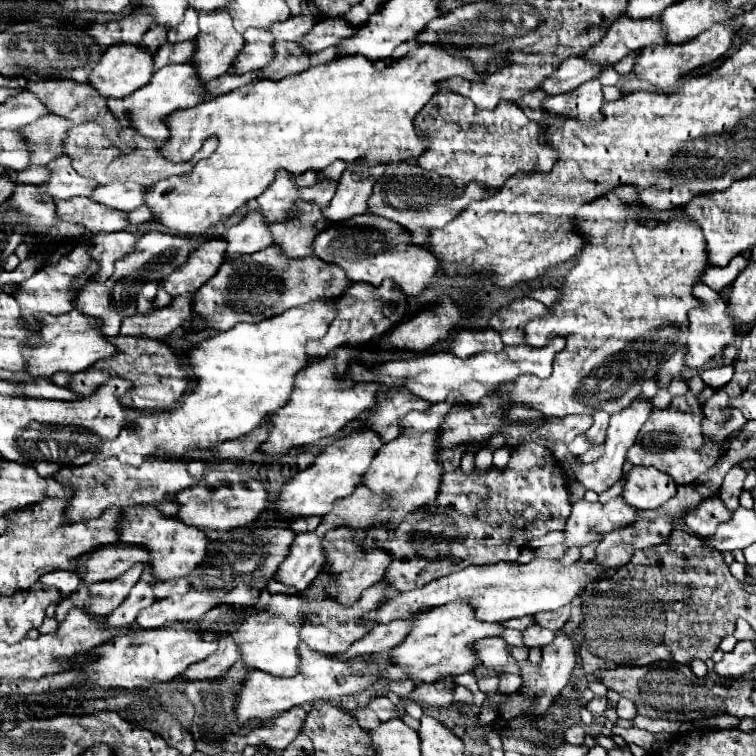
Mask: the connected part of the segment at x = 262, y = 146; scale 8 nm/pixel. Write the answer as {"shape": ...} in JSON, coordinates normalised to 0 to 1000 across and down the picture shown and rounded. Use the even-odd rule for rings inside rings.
{"shape":[[[562,61],[562,71],[557,71],[557,79],[536,77],[520,82],[507,93],[499,93],[493,82],[488,82],[483,74],[456,74],[409,90],[398,98],[380,101],[369,108],[340,106],[282,132],[271,132],[255,143],[234,146],[224,151],[224,156],[218,156],[218,164],[224,164],[224,185],[213,196],[218,212],[253,214],[255,204],[279,180],[290,185],[290,193],[276,212],[269,212],[258,220],[255,230],[224,235],[218,241],[194,246],[192,272],[202,280],[202,291],[213,294],[224,307],[237,307],[239,312],[266,312],[274,307],[276,299],[287,296],[298,286],[306,286],[332,262],[340,262],[361,241],[361,228],[366,225],[398,233],[409,225],[425,228],[443,212],[454,212],[459,217],[478,212],[493,220],[552,209],[560,204],[567,188],[562,188],[562,183],[549,175],[546,159],[554,146],[567,135],[567,130],[581,119],[581,108],[599,101],[642,103],[642,98],[628,95],[620,79],[594,74],[591,63]]]}

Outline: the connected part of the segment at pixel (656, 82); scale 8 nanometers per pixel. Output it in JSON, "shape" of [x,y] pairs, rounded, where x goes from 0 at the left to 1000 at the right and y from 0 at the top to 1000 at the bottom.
{"shape":[[[946,32],[938,40],[933,40],[933,45],[925,45],[925,50],[909,56],[909,58],[898,58],[898,61],[885,61],[885,58],[864,58],[853,66],[845,69],[843,82],[837,87],[837,95],[843,98],[843,103],[858,108],[861,114],[877,119],[877,122],[888,122],[890,114],[898,108],[898,103],[914,98],[917,93],[940,85],[951,77],[956,77],[962,71],[962,66],[967,63],[967,53],[972,48],[970,34],[964,32]]]}

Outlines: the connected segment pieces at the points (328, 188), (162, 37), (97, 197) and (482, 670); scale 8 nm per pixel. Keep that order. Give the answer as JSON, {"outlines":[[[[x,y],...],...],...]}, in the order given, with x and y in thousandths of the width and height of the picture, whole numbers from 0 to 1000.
{"outlines":[[[[440,238],[419,241],[419,243],[409,246],[409,249],[396,249],[396,262],[401,267],[414,267],[422,275],[430,275],[438,267],[438,262],[440,262],[443,249],[446,249],[446,241],[440,241]]],[[[200,34],[200,40],[192,42],[192,48],[189,48],[189,53],[187,53],[184,61],[192,63],[192,66],[197,66],[200,71],[205,71],[208,63],[210,63],[218,53],[221,53],[221,40],[218,40],[218,37],[210,37],[210,34]]],[[[163,241],[128,243],[120,257],[120,265],[139,270],[144,275],[173,280],[189,270],[189,249],[184,243],[163,243]]],[[[639,844],[636,849],[631,849],[631,870],[636,870],[636,881],[626,886],[628,894],[657,894],[660,889],[687,892],[687,878],[671,862],[671,852],[663,844]]]]}

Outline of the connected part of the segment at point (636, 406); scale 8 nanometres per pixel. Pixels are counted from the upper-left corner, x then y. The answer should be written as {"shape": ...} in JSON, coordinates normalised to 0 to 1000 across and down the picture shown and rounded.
{"shape":[[[843,526],[843,529],[837,529],[827,542],[821,542],[819,548],[811,548],[808,550],[808,558],[806,558],[806,566],[803,566],[803,582],[800,582],[800,601],[795,603],[795,606],[790,606],[787,611],[782,611],[782,614],[774,614],[774,616],[763,616],[761,614],[761,606],[747,595],[747,590],[745,587],[737,587],[734,590],[734,606],[739,608],[739,611],[753,611],[755,614],[755,619],[758,619],[758,624],[761,624],[761,635],[763,638],[769,638],[776,648],[784,648],[784,651],[790,651],[790,653],[795,653],[795,651],[800,651],[800,648],[806,648],[813,638],[819,638],[821,632],[824,632],[824,614],[827,614],[827,601],[829,601],[829,595],[840,587],[840,582],[843,582],[843,574],[845,574],[845,569],[848,569],[848,563],[853,561],[853,556],[858,553],[858,548],[864,545],[864,534],[861,534],[861,529],[851,529],[851,526]]]}

